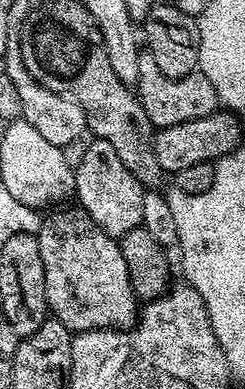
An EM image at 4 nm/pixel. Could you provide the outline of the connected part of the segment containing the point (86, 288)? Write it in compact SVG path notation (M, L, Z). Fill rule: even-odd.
M54 207L43 216L40 223L40 231L36 234L40 243L40 259L44 259L44 295L46 296L46 308L52 314L53 320L64 323L74 333L83 333L88 329L128 329L140 316L140 301L132 291L132 283L128 279L128 263L124 263L122 246L109 233L105 233L96 222L84 212L81 207L74 209L62 209L66 207Z

